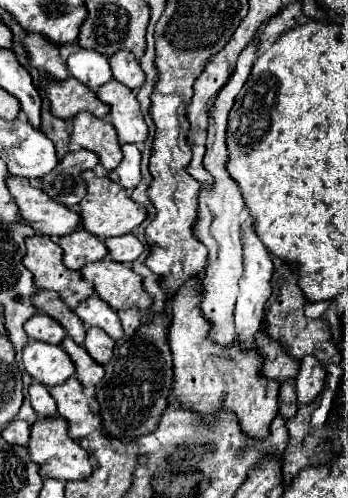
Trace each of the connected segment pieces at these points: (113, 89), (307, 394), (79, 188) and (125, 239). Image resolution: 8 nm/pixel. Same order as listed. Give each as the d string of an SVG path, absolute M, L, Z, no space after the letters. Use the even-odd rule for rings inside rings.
M112 80L100 86L96 96L110 106L110 122L116 128L120 144L146 140L148 126L140 114L140 104L130 88L120 86L120 82Z
M306 356L300 362L300 374L296 378L296 396L298 396L298 404L310 404L322 390L324 390L324 382L326 382L326 370L322 368L322 364L312 358Z
M84 148L70 150L52 172L48 172L40 184L46 194L50 194L52 200L74 208L86 194L86 184L80 178L84 170L90 170L98 164L98 156L94 152L88 152Z
M134 234L106 238L104 244L110 252L110 258L116 262L122 262L122 264L132 264L144 252L144 246L138 242L138 238Z

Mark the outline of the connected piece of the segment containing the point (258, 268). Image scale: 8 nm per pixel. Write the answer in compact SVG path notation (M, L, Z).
M248 224L246 226L246 244L244 244L244 274L240 278L240 296L236 302L236 340L242 350L254 350L256 336L260 332L260 324L264 320L264 304L270 298L270 280L272 280L272 258L266 250L266 246L260 242L256 236L254 228Z

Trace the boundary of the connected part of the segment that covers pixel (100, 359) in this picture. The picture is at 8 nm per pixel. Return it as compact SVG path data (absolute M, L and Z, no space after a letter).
M90 326L86 328L86 340L84 340L84 348L86 352L98 362L98 364L106 364L112 358L112 350L114 350L114 340L104 334L104 330Z

